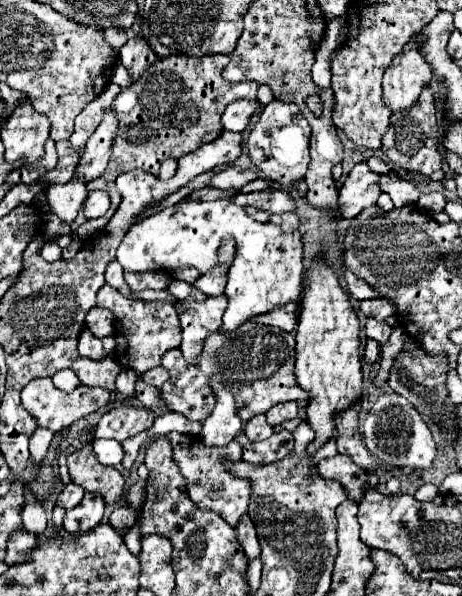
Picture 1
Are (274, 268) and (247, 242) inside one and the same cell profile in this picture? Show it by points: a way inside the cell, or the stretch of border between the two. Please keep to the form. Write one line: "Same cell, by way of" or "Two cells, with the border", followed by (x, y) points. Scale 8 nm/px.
Same cell, by way of (262, 255)

